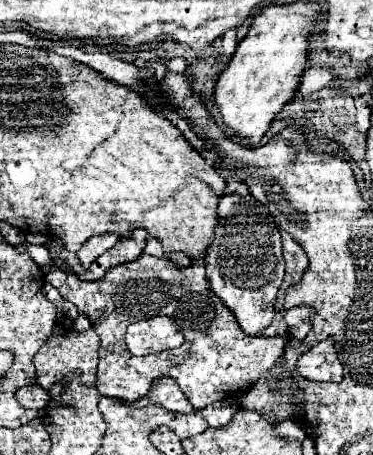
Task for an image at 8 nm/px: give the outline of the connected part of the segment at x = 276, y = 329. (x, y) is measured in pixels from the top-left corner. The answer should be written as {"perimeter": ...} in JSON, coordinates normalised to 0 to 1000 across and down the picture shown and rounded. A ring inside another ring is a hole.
{"perimeter":[[[743,648],[743,666],[737,666],[737,701],[732,710],[716,719],[716,736],[764,736],[769,719],[759,710],[759,648]]]}

